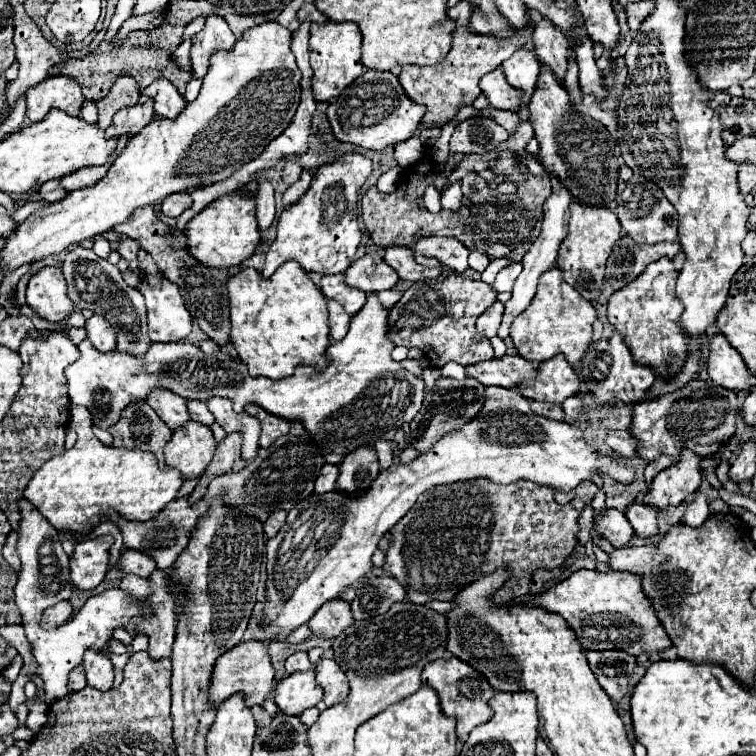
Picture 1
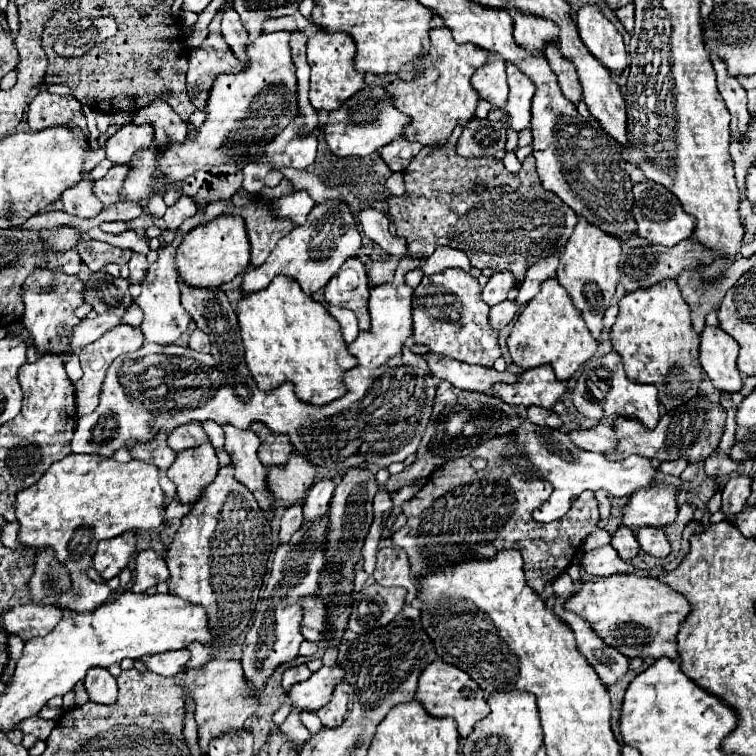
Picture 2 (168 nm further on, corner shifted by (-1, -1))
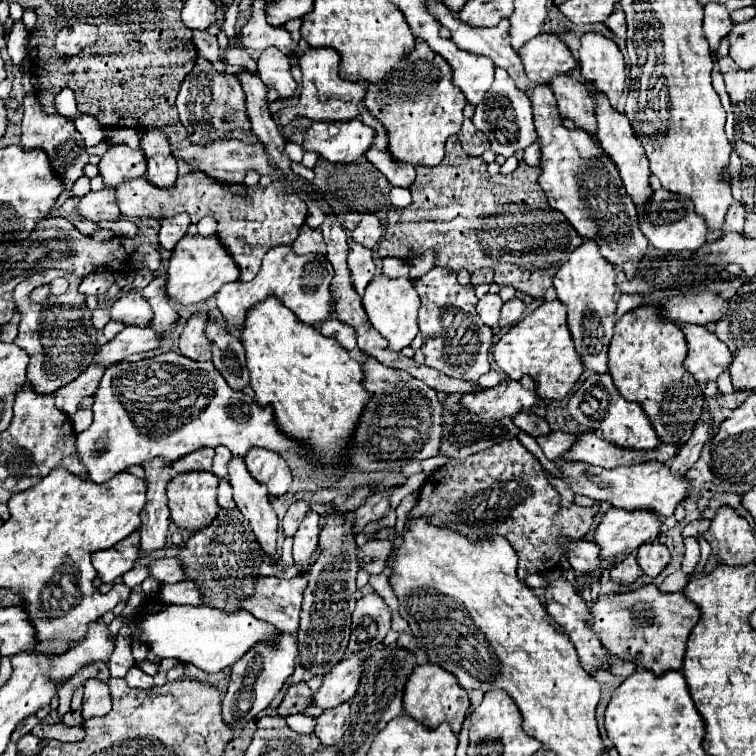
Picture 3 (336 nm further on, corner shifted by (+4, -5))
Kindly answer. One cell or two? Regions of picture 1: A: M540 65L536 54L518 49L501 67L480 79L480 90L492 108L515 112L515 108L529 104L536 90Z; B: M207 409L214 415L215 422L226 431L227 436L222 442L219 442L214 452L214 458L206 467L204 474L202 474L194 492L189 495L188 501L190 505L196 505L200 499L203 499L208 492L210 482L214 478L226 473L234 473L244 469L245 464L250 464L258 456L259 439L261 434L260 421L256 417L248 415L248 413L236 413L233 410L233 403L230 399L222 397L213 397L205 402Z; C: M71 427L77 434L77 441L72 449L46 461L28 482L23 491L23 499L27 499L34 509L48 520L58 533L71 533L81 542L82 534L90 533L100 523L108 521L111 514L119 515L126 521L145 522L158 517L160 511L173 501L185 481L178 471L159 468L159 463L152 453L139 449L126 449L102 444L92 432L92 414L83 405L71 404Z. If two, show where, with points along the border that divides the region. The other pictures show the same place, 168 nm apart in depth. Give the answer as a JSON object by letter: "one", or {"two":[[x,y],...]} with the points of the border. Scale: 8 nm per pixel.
{"A":{"two":[[500,68],[503,70],[507,82],[521,92],[519,106]]},"B":{"two":[[227,434],[238,432],[242,436],[240,456],[245,463]]},"C":"one"}

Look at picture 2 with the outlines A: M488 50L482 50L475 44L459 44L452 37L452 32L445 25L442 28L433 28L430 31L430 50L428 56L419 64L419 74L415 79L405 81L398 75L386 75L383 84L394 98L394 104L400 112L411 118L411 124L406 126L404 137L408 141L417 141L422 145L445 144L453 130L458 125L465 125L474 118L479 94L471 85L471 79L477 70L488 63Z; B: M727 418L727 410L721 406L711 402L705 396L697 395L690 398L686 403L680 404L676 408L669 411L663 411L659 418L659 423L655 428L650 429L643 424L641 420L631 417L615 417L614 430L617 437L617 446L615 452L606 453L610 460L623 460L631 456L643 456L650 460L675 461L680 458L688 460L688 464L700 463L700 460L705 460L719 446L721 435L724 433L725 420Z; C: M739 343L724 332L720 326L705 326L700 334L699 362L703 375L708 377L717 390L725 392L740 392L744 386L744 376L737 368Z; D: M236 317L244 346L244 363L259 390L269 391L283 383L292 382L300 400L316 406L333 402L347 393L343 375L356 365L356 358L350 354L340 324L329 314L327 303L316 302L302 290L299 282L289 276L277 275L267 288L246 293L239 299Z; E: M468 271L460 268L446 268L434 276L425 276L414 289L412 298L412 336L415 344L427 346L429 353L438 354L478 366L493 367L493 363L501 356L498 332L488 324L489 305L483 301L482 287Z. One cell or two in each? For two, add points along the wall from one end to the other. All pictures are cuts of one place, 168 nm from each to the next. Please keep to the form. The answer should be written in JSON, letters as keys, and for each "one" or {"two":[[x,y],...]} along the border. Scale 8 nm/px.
{"A":"one","B":"one","C":"one","D":"one","E":"one"}

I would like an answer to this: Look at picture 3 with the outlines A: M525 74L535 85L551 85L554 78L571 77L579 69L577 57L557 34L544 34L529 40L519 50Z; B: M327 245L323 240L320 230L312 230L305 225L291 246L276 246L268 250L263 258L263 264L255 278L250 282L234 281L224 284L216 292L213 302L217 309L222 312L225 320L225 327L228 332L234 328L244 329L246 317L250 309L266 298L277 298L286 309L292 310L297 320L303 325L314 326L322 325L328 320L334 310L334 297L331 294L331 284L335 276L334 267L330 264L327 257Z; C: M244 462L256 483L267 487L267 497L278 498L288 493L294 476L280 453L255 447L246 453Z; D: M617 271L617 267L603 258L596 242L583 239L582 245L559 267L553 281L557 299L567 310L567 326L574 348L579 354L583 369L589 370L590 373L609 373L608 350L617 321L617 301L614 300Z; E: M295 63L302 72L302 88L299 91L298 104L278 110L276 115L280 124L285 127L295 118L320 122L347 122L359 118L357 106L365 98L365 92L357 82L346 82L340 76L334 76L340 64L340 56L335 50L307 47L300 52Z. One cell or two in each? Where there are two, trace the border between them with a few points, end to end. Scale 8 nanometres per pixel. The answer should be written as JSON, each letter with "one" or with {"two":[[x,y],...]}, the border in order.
{"A":"one","B":{"two":[[291,245],[297,254],[317,253],[324,255]]},"C":"one","D":"one","E":"one"}

